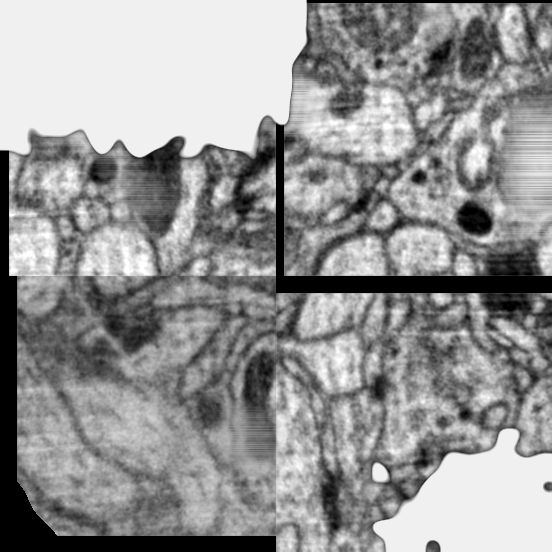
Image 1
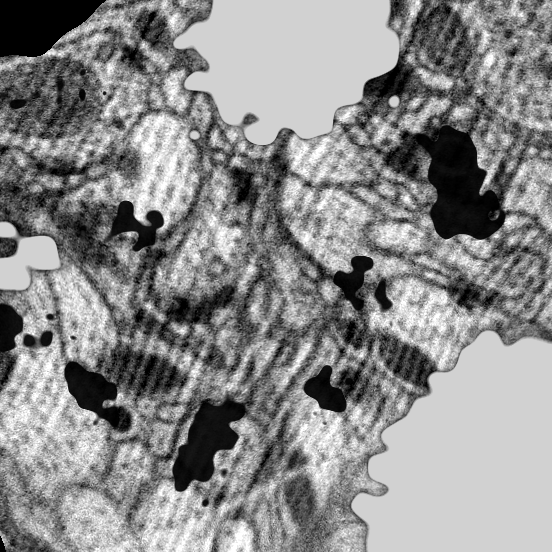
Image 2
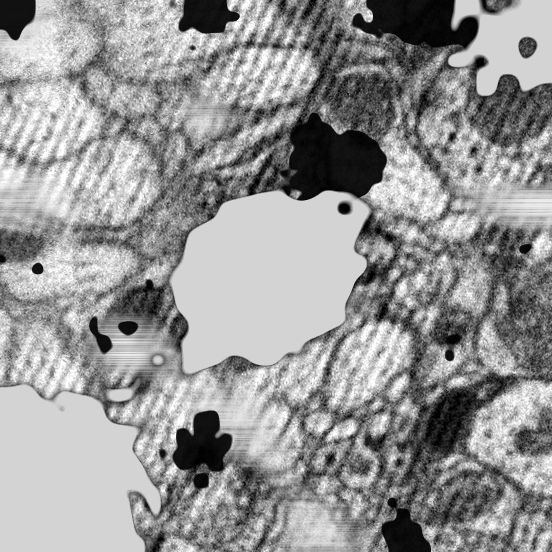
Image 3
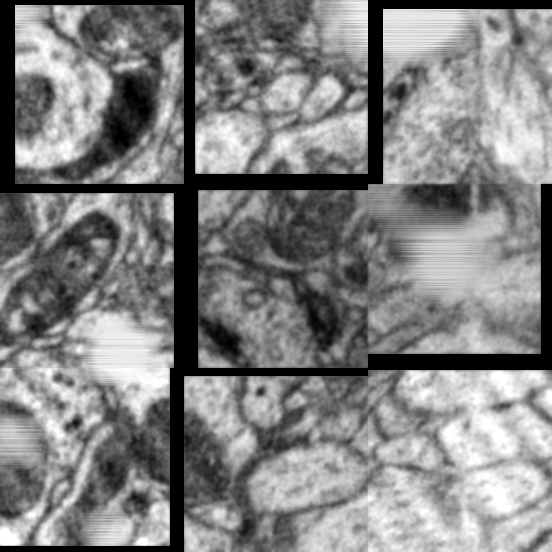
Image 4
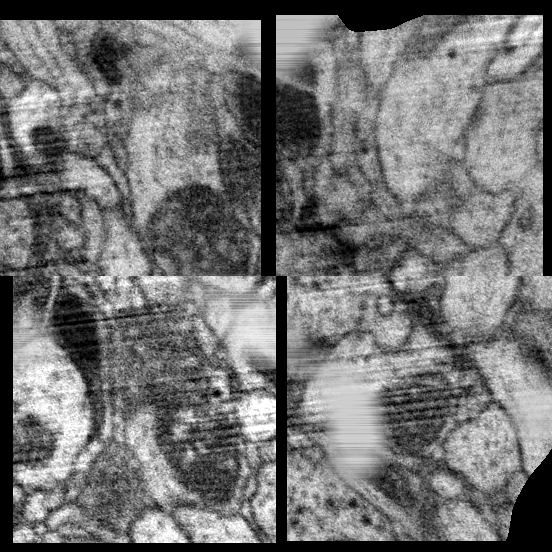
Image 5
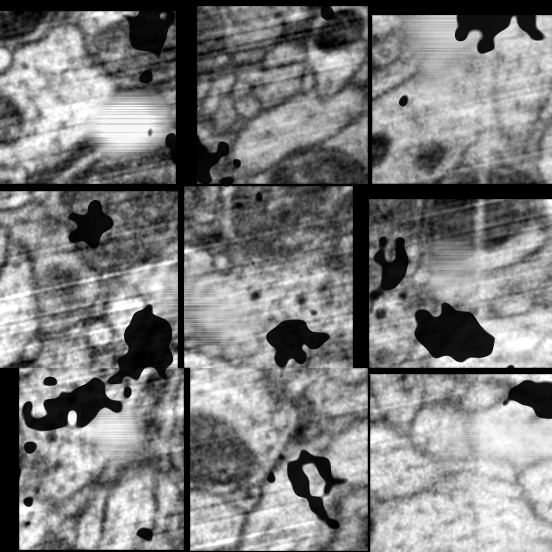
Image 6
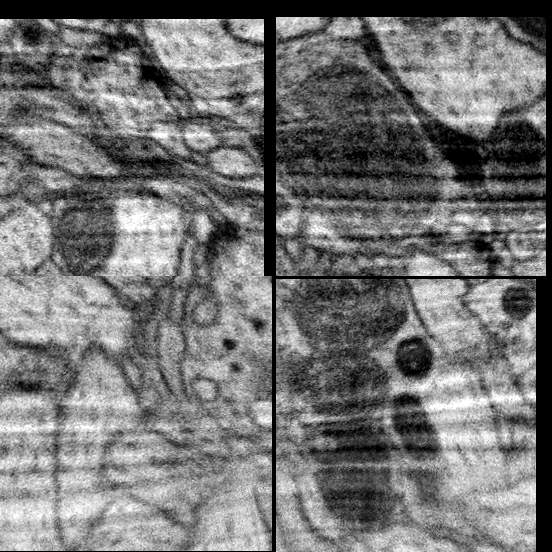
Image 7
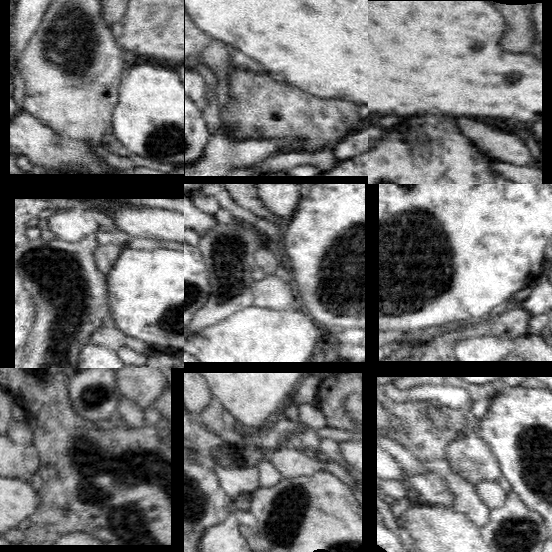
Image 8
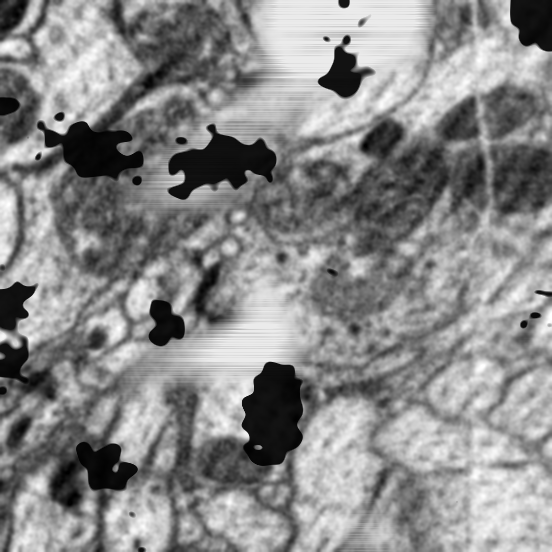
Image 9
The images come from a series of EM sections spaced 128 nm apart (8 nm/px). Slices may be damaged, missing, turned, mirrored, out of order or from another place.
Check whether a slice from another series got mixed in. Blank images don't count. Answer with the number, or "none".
8

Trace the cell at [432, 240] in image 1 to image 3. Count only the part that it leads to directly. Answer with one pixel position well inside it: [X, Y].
[364, 361]

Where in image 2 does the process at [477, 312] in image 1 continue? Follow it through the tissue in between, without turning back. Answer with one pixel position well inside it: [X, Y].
[416, 122]

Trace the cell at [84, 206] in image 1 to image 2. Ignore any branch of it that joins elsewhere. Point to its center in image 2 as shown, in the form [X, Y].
[159, 439]

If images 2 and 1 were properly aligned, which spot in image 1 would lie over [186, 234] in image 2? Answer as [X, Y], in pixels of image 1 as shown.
[301, 170]

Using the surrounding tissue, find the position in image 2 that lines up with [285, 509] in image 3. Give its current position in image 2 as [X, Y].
[512, 215]

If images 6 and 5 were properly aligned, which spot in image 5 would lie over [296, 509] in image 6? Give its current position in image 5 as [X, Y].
[506, 345]

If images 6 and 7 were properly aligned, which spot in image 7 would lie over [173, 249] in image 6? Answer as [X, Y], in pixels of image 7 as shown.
[305, 195]

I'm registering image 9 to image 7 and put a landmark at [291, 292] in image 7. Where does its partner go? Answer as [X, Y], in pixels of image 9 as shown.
[274, 251]

